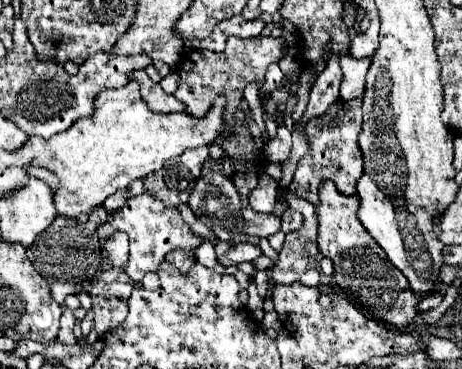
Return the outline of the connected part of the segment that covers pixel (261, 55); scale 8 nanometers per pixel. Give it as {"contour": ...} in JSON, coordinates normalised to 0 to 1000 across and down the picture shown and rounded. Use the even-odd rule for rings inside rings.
{"contour":[[[498,98],[489,114],[489,136],[481,146],[455,141],[455,136],[424,136],[394,152],[390,168],[390,233],[377,249],[377,260],[403,287],[411,309],[424,320],[437,320],[468,260],[485,255],[494,266],[494,287],[485,304],[485,341],[506,325],[506,309],[515,298],[515,282],[524,271],[528,238],[541,222],[571,222],[571,201],[589,168],[602,168],[610,157],[610,130],[619,125],[615,103],[576,103],[558,98],[550,108],[515,108],[511,98]]]}

